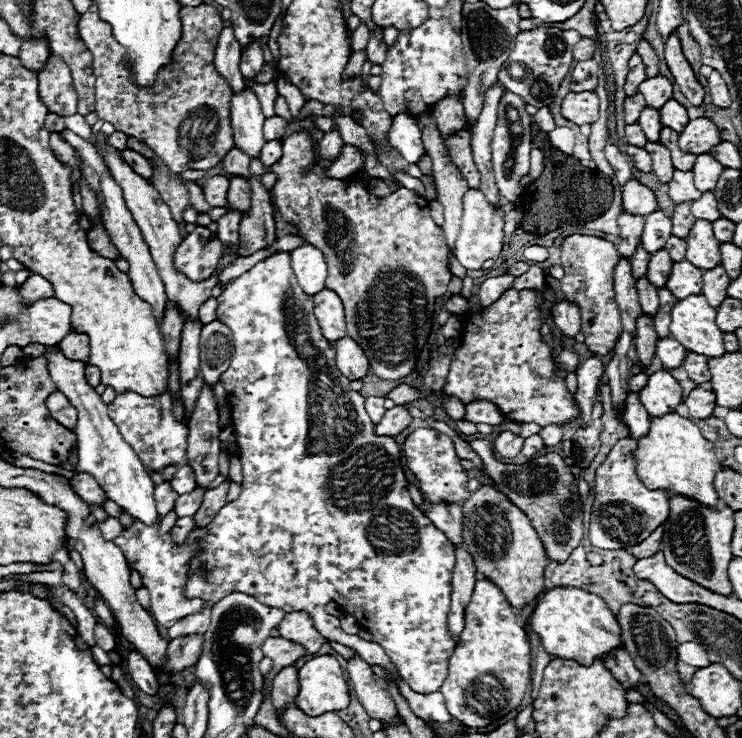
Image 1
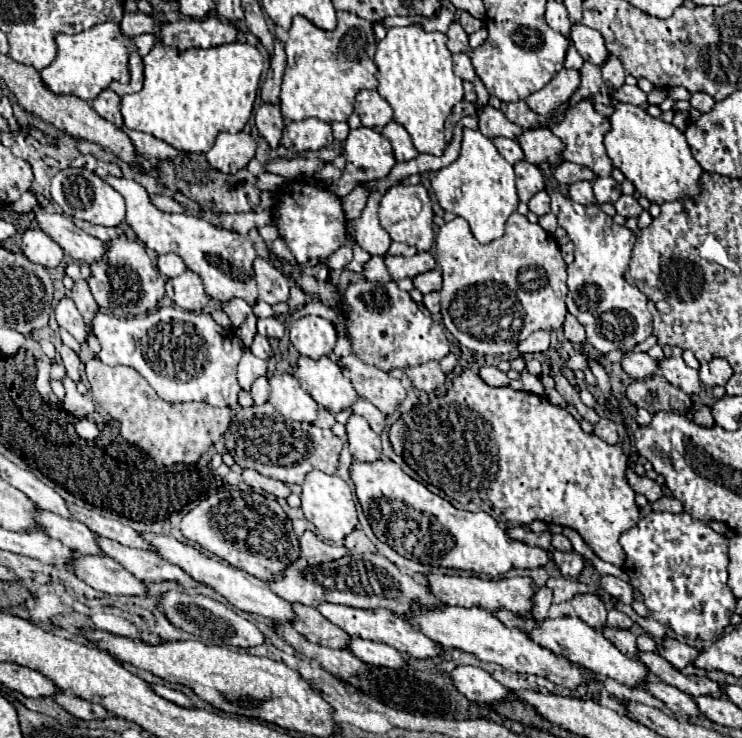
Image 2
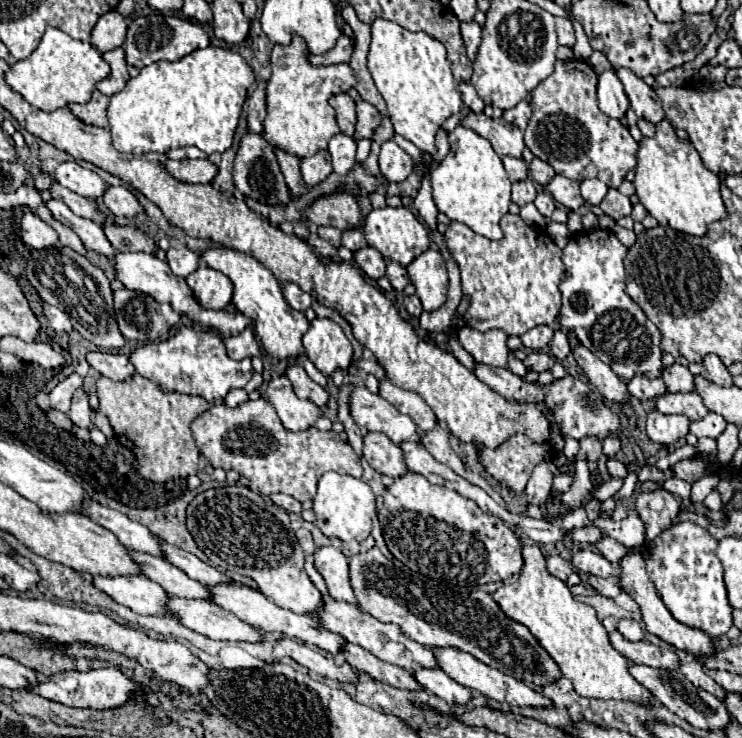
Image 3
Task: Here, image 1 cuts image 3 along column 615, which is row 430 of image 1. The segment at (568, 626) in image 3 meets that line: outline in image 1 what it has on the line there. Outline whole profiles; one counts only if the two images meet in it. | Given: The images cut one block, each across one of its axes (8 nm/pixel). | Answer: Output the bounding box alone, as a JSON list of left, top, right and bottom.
[634,412,720,506]

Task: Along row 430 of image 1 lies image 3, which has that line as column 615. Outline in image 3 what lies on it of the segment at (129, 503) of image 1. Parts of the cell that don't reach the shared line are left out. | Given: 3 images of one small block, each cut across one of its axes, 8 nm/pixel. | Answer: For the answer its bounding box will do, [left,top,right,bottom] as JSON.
[598,70,630,120]

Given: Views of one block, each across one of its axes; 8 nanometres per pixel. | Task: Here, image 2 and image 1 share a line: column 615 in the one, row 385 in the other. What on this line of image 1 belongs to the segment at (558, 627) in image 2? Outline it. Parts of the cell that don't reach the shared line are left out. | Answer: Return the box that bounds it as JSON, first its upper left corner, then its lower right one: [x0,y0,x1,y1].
[638,370,684,416]

